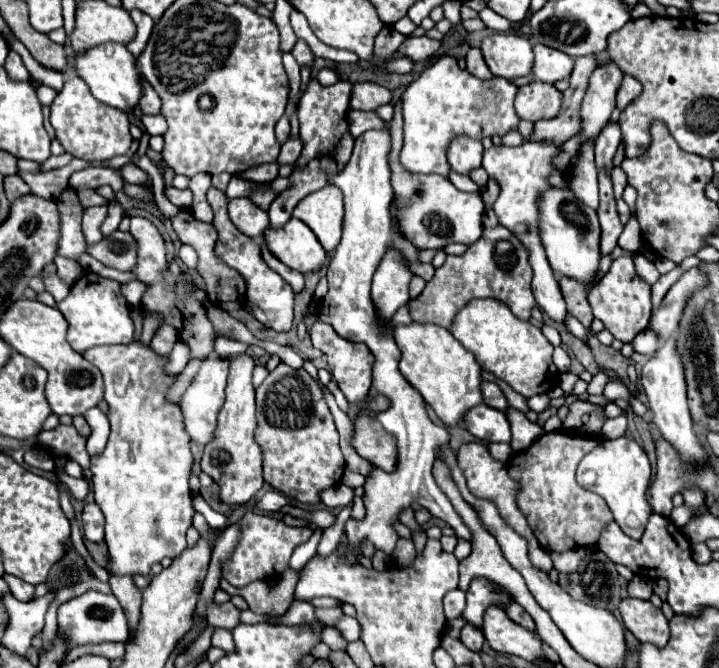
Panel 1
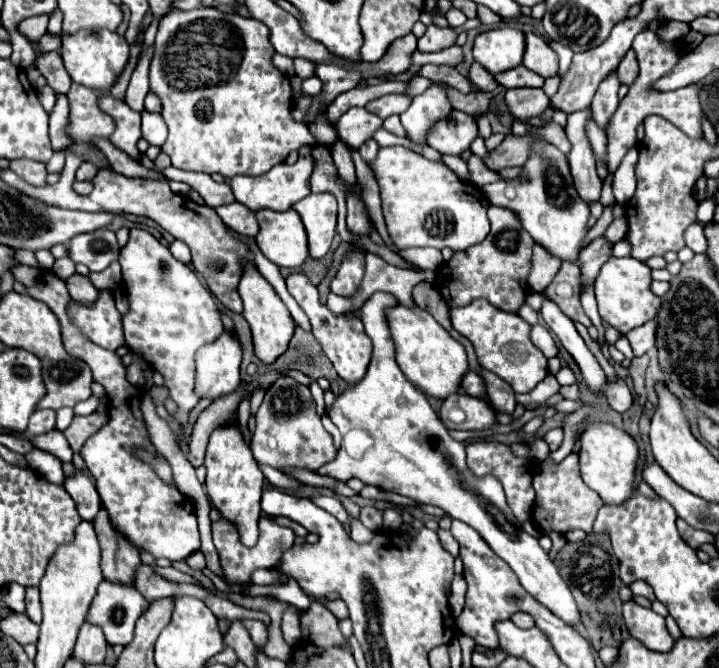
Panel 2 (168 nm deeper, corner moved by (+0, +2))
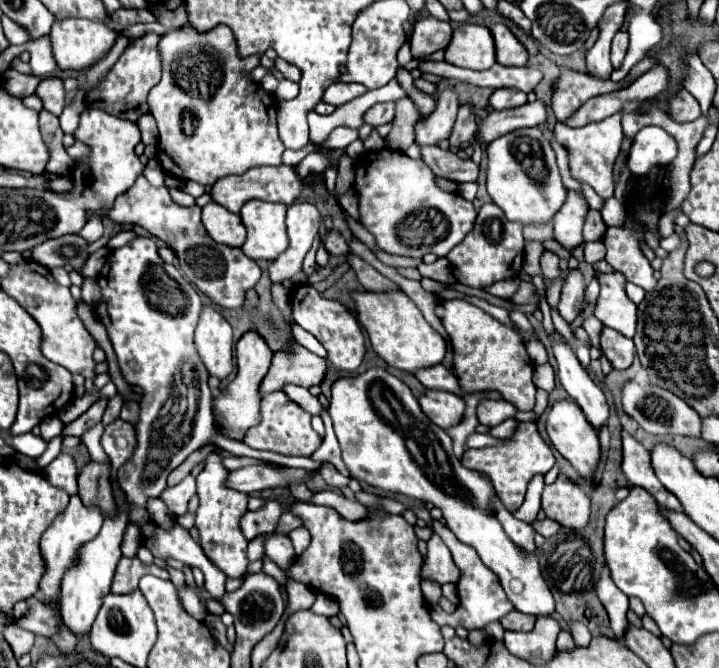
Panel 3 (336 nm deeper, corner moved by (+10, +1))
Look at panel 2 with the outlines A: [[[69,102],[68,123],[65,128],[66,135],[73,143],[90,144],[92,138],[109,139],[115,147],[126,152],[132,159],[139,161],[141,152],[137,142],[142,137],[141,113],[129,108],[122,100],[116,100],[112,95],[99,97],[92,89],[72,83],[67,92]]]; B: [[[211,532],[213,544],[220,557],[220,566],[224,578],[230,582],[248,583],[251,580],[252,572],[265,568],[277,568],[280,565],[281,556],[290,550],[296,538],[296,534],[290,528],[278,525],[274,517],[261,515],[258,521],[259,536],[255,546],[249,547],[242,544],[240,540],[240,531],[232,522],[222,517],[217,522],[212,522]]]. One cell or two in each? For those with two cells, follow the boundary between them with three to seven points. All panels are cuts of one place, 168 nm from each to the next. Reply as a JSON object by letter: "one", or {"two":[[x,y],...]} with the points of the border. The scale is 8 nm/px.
{"A":{"two":[[99,97],[99,107],[115,122],[115,128],[109,139]]},"B":"one"}

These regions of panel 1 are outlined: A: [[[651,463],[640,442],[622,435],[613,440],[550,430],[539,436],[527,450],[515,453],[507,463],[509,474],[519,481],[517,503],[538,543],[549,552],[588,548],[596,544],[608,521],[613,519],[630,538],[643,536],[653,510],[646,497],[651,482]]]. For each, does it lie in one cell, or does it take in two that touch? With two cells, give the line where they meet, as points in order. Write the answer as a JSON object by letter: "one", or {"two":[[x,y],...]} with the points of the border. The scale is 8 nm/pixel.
{"A":{"two":[[601,439],[577,463],[575,480],[582,487],[599,495],[605,501],[613,518]]}}

